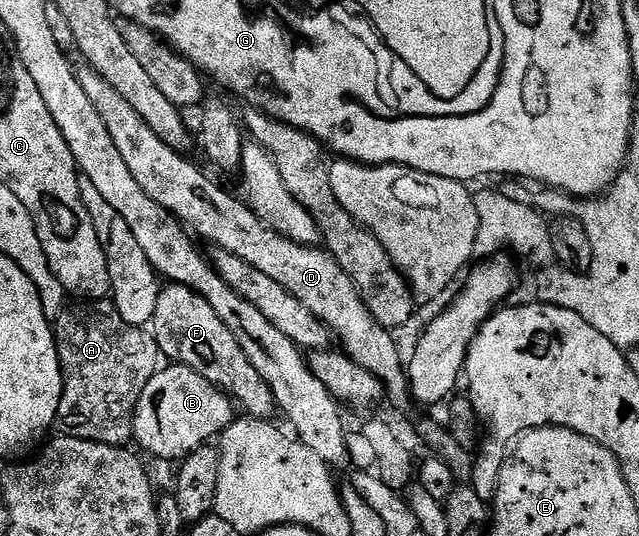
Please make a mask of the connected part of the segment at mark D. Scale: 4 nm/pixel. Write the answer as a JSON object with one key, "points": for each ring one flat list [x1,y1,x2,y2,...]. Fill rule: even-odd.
{"points":[[82,64,77,67,76,73,80,80,80,88,84,88,84,96,88,96,88,100,92,100,96,112,100,112,100,120,104,120,104,128,108,128,108,136,112,136,112,141,116,143,116,148,120,151,124,164,128,164,129,170,132,171,136,184,140,184,140,188,144,188,144,192,148,192,148,196,152,196,152,200,156,200,156,204,160,204,160,208,164,208,173,218,178,219,187,231,193,232,195,235,198,233,204,241,211,242,211,247,224,252,232,252,232,256,240,256,240,260,244,260,244,264,252,264,252,268,257,268,260,272,264,272,264,276,276,280,276,284,280,284,280,288,284,288,292,296,296,296,296,300,300,300,300,304,304,304,304,308,308,308,308,312,312,316,320,319,331,330,335,339,340,340,341,349,356,364,371,372,382,382,387,403,390,402,400,412,406,412,411,407,413,408,414,401,410,394,407,369,404,365,404,358,401,358,393,339,395,338,393,333,385,331,378,325,378,321,374,319,372,312,368,312,364,300,356,292,352,280,330,253,322,248,301,246,298,242,293,242,277,234,271,226,267,226,265,222,261,222,255,216,253,210,241,197,233,198,220,183,213,182,196,163,189,162,183,153,164,144,152,132,152,128,148,128,148,124,144,124,144,120,128,104,128,100,124,100,124,96,120,96,120,92,116,92,116,88,112,88,112,84,108,84,108,80,104,80,104,76,100,76,100,72]]}

